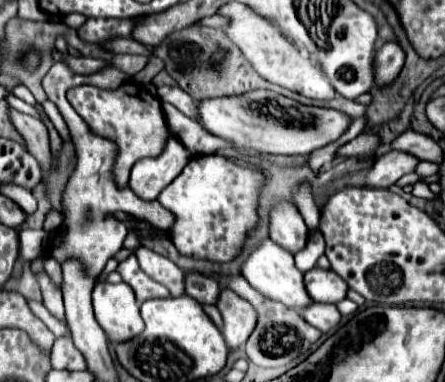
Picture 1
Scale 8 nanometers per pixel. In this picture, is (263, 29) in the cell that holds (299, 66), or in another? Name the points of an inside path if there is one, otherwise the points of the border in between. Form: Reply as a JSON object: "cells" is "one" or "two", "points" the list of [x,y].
{"cells":"one","points":[[282,47]]}

